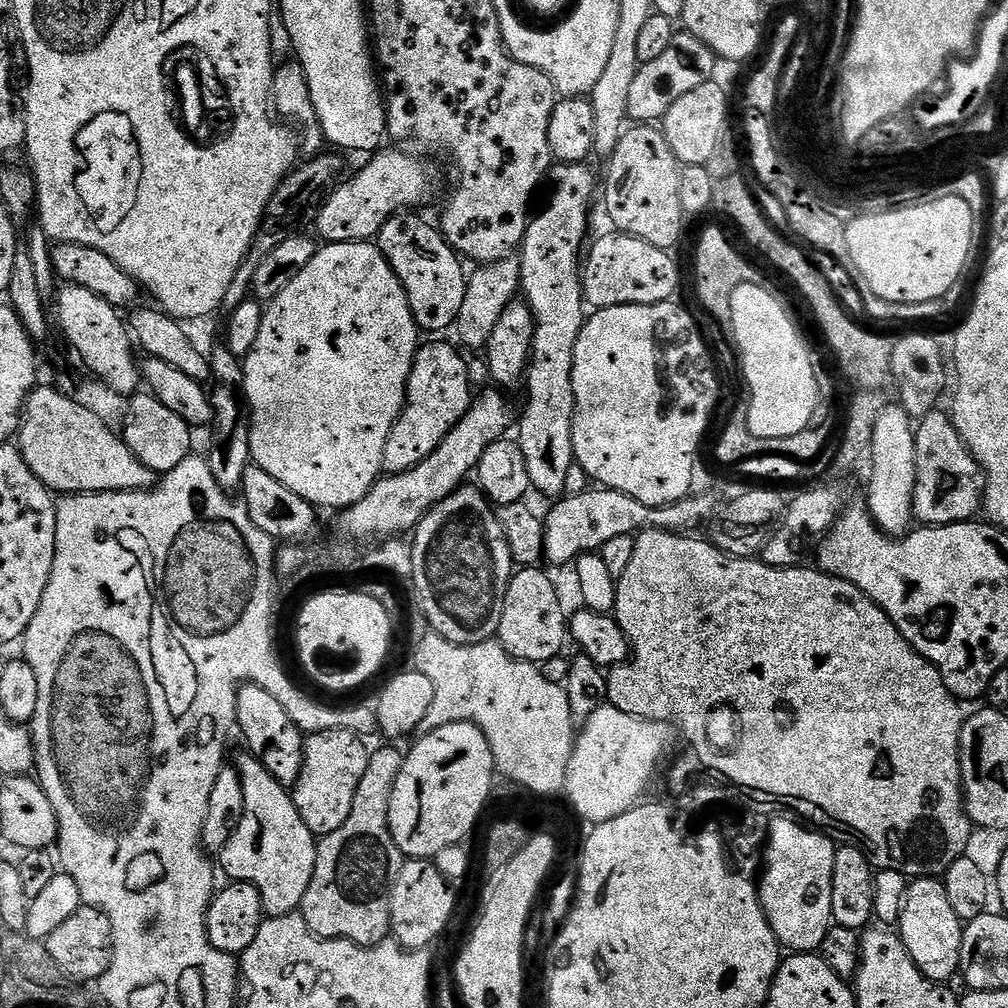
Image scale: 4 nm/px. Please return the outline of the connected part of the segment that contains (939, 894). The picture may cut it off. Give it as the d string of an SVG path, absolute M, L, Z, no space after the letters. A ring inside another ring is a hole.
M916 878L909 883L908 897L904 903L904 909L900 915L898 935L906 946L914 966L926 977L937 982L948 982L960 971L960 959L962 958L962 938L964 937L964 924L954 914L950 906L950 898L946 898L946 886L940 878Z

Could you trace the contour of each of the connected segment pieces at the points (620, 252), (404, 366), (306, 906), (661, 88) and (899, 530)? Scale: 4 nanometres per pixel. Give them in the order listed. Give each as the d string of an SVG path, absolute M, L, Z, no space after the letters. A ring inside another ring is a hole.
M609 231L609 236L601 240L593 239L586 252L582 264L582 279L584 281L584 298L587 307L592 310L609 308L610 306L626 306L627 304L662 304L673 299L676 287L680 284L680 268L672 257L671 251L650 246L642 238L627 236L624 232Z
M372 242L325 243L316 251L314 258L310 258L306 270L302 270L302 274L298 274L298 278L294 278L294 282L290 282L290 286L282 290L282 294L267 301L262 318L262 330L258 330L258 339L254 341L254 346L248 351L248 355L243 357L244 398L251 413L251 463L266 470L266 474L270 474L273 478L278 478L282 486L294 490L298 498L306 498L306 502L310 502L317 510L323 508L343 510L362 502L362 498L366 498L368 491L376 485L384 472L382 454L386 450L386 438L390 438L390 430L396 425L396 419L404 409L410 370L416 357L416 349L421 343L422 331L415 322L414 314L411 313L406 290L377 245Z
M380 748L377 752L375 749L369 755L366 774L362 774L362 782L358 782L358 790L354 793L350 818L346 818L346 822L338 826L334 834L323 837L316 845L314 878L310 878L310 886L306 886L304 901L301 902L298 912L303 916L308 929L321 940L349 940L363 948L373 948L374 945L389 939L392 931L390 894L402 857L388 829L388 815L390 794L404 765L404 757L405 753L396 748Z
M683 30L677 31L676 36L670 42L670 50L665 50L660 57L654 58L654 62L641 64L638 74L634 74L634 86L630 90L630 102L628 103L628 114L636 122L660 122L663 121L665 114L678 102L678 98L683 98L685 94L690 94L690 90L698 90L698 86L709 83L716 72L718 57L716 53L706 46L694 34Z
M889 403L874 424L874 438L870 449L872 481L868 484L868 509L881 532L900 538L913 527L912 499L916 485L916 429L913 417L899 403Z

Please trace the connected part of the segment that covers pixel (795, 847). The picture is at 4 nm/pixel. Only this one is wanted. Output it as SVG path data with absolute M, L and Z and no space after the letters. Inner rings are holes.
M774 822L762 852L762 871L758 876L760 904L774 930L776 939L785 949L796 954L812 954L822 946L822 938L834 926L832 923L832 879L837 845L819 830L794 826L794 822Z

